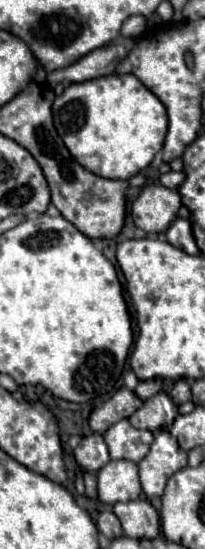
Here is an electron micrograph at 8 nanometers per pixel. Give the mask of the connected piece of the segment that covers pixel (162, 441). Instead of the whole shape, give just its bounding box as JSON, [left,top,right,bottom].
[138,430,186,498]

